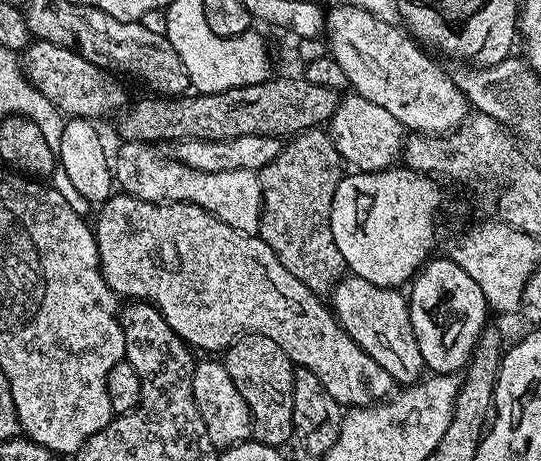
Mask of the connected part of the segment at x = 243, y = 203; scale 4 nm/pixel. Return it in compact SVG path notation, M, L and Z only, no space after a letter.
M122 142L119 147L118 155L114 154L112 158L112 169L113 181L120 187L121 193L149 202L191 202L212 212L217 218L224 220L224 224L236 228L240 233L257 235L258 226L262 222L262 189L255 171L200 172L196 168L188 168L188 164L178 161L169 153L161 154L158 151L161 149L149 142Z

